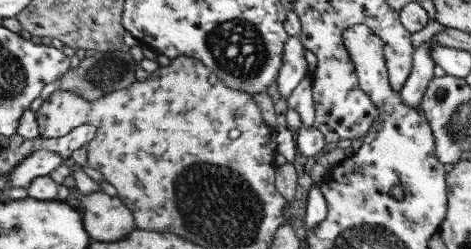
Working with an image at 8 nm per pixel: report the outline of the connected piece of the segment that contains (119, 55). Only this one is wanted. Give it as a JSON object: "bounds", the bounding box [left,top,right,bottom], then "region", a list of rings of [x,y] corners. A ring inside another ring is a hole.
{"bounds":[58,50,139,102],"region":[[[119,50],[108,52],[93,52],[91,56],[80,60],[75,68],[68,68],[62,76],[58,89],[68,90],[76,96],[80,96],[86,102],[92,102],[114,90],[128,88],[134,79],[134,70],[139,67],[139,62],[132,59],[130,54]]]}

